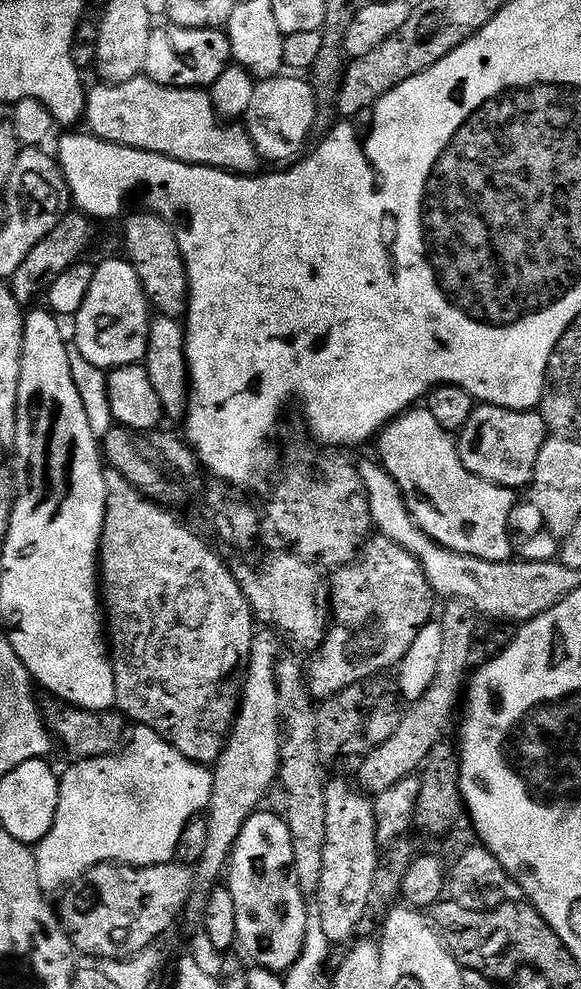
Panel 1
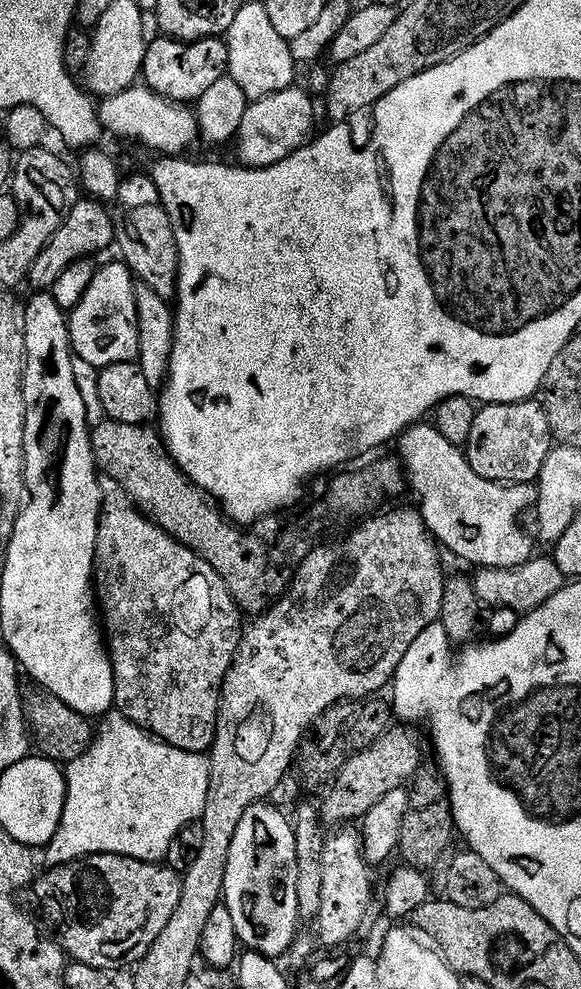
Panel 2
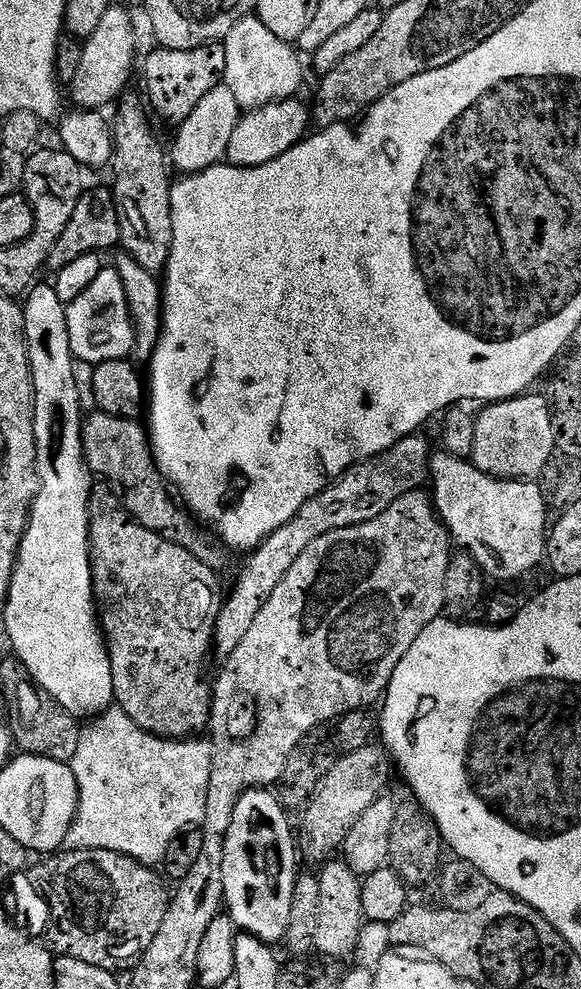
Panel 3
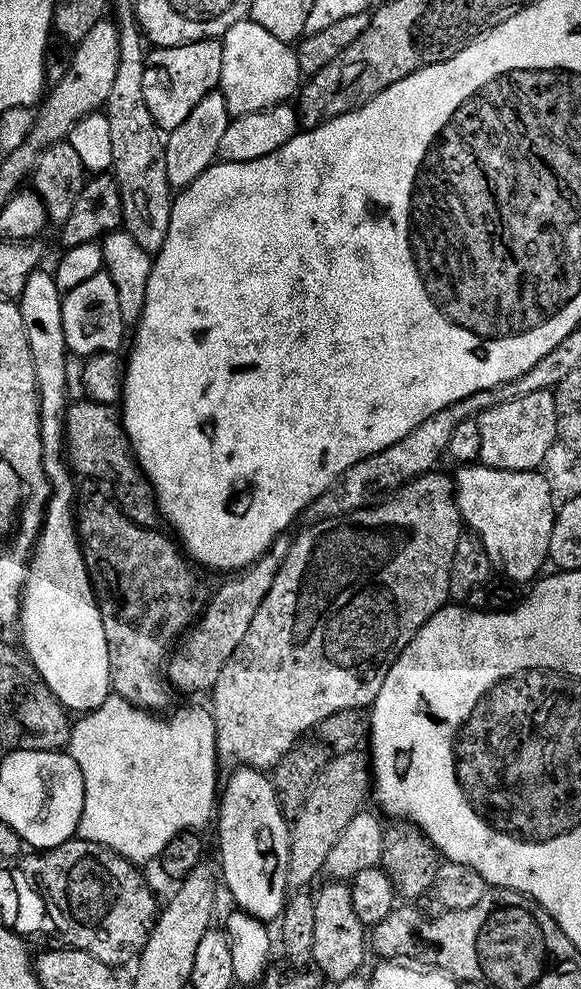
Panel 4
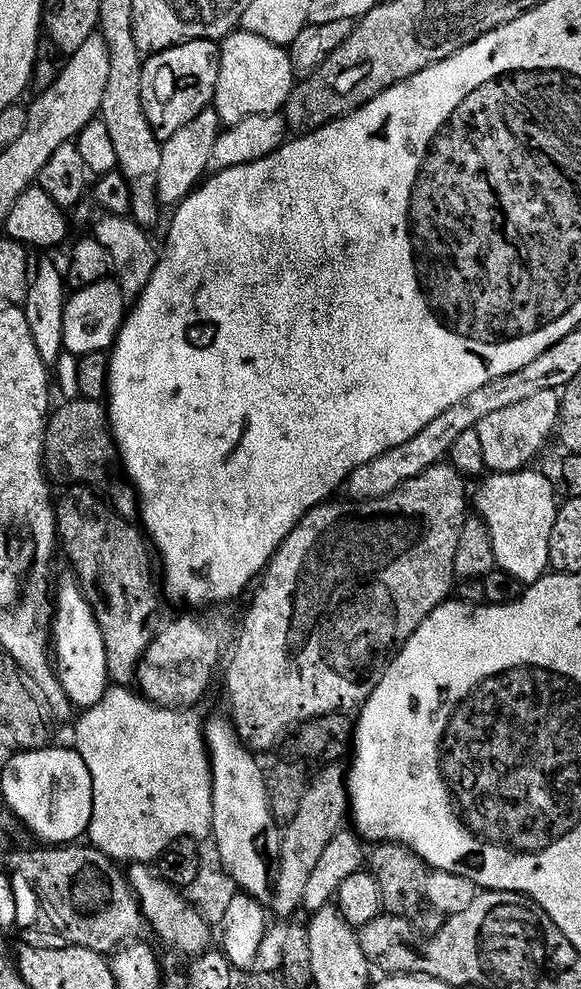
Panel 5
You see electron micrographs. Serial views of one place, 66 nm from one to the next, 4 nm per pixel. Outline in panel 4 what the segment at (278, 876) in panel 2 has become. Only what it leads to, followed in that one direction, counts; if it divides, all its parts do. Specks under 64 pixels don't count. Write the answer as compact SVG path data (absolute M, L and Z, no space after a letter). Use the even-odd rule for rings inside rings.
M240 768L223 785L218 800L218 824L220 820L220 864L222 884L228 887L235 907L254 919L263 922L279 921L290 899L288 871L290 870L290 846L292 829L289 817L280 809L276 787L263 771Z

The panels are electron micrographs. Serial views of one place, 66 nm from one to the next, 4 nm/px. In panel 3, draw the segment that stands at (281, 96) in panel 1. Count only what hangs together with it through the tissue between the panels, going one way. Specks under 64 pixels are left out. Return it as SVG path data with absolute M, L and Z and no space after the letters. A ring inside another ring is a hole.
M300 98L279 100L245 111L238 122L238 130L234 130L234 138L230 138L227 163L234 164L237 168L253 168L266 162L274 162L274 158L286 154L286 150L290 150L309 135L308 124L310 125L310 108Z

